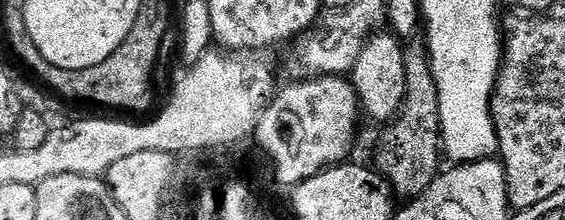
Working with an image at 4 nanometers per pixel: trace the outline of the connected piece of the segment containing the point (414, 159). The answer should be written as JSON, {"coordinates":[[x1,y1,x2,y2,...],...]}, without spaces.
{"coordinates":[[409,41,404,44,405,96,395,118,377,143,376,170,392,187,398,200,418,199,435,180,443,167,441,145,441,114,439,89,429,60,429,48,424,42]]}

